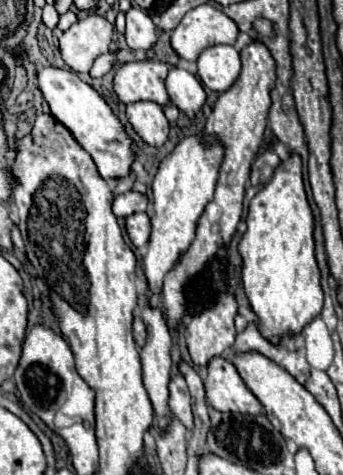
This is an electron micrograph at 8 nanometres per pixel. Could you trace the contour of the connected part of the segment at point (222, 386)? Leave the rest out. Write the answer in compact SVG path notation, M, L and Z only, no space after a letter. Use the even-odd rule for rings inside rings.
M213 357L213 361L207 365L205 393L207 401L217 411L247 413L247 415L263 413L259 399L247 389L237 367L225 357Z

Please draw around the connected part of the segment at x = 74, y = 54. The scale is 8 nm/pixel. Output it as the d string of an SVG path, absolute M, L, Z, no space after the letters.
M89 13L85 19L77 21L59 37L59 49L63 61L79 73L87 73L93 61L109 51L113 41L113 23L103 15Z

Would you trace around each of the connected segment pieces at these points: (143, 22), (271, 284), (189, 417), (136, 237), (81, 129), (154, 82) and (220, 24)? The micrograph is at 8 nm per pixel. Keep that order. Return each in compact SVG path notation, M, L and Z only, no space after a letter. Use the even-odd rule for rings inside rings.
M131 7L125 17L127 17L127 31L125 31L127 45L133 51L151 49L157 43L157 33L151 17L145 11L139 11L139 7Z
M291 153L275 169L271 181L253 197L247 231L239 241L243 257L243 285L249 303L259 317L259 329L269 341L279 343L281 335L291 329L295 335L321 313L323 289L321 271L315 259L313 211L303 187L303 161Z
M175 375L169 383L169 391L171 391L171 397L169 397L169 407L173 411L173 415L189 429L193 431L193 411L191 411L191 395L189 395L189 389L187 389L187 383L185 383L185 377L183 375Z
M133 213L125 219L125 229L127 235L131 239L131 243L135 247L145 247L149 241L149 233L151 233L151 225L149 225L149 217L147 213Z
M45 67L37 73L39 89L51 107L51 115L63 123L77 143L91 155L97 171L103 179L123 179L131 173L135 161L133 139L129 137L121 119L111 111L107 101L87 83L83 83L73 71L63 71L57 67Z
M137 61L125 63L117 69L113 79L113 91L125 105L135 101L155 101L167 105L169 95L165 91L165 77L169 65L161 61Z
M205 3L191 9L171 31L171 45L181 59L195 63L201 49L217 43L233 45L237 33L237 23L231 17L227 17L219 7Z

